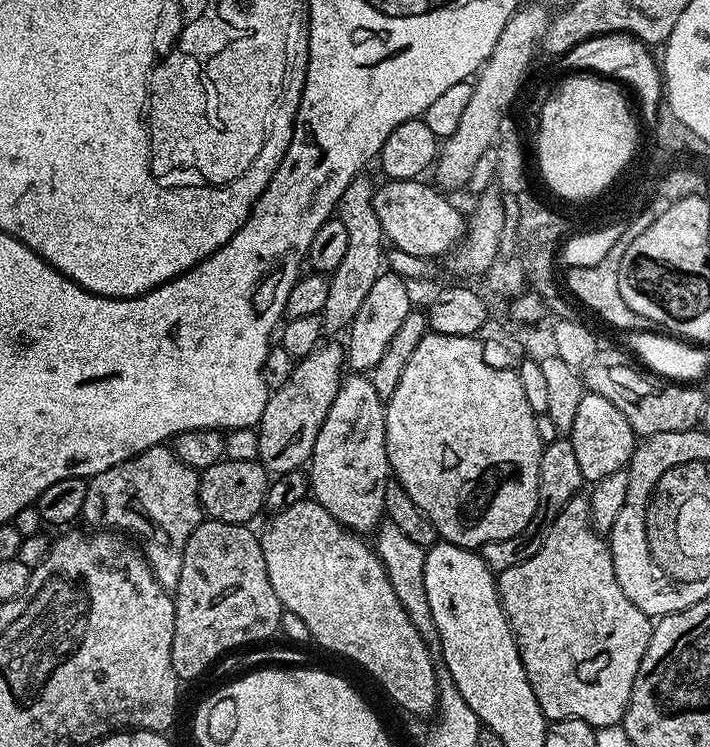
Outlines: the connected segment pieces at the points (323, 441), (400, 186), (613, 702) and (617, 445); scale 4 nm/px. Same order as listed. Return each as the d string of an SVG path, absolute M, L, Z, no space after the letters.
M348 374L341 379L340 389L334 398L334 402L330 406L330 410L326 414L326 422L322 422L322 430L318 430L318 438L314 438L314 450L312 451L312 459L310 467L307 469L306 475L310 481L311 499L317 502L326 510L330 510L330 514L334 514L336 521L345 528L356 534L371 533L373 529L379 525L380 521L385 519L384 515L384 495L386 494L386 486L390 479L390 469L388 467L388 455L386 454L386 438L384 437L384 414L386 411L385 401L381 400L376 389L372 385L371 379L364 374Z
M423 179L415 180L389 180L383 181L384 185L379 185L374 194L374 214L378 214L378 222L384 231L385 241L391 247L404 250L407 254L440 258L445 254L451 253L464 238L466 227L465 213L460 213L450 201L447 200L445 193L439 187L431 188L428 184L423 184Z
M578 494L574 498L570 498L570 502L566 502L566 506L562 506L562 510L552 519L552 523L547 525L544 541L538 554L518 562L518 566L510 566L510 570L499 573L496 589L500 591L502 610L506 614L508 625L511 626L516 639L522 666L526 670L526 678L534 690L534 698L538 698L538 706L542 706L545 717L549 721L581 720L595 729L620 724L624 719L624 712L628 709L634 678L638 674L638 666L646 654L646 646L652 637L653 621L642 610L638 610L638 606L634 606L634 602L630 602L630 598L626 598L626 594L622 594L622 586L618 586L614 574L614 562L609 541L592 525L587 495Z
M585 391L578 406L570 439L574 446L574 455L578 458L578 470L582 470L584 479L588 482L606 478L606 474L625 471L632 453L638 447L638 437L632 431L630 422L626 422L622 410L618 410L614 402L606 402L606 398L590 391Z

